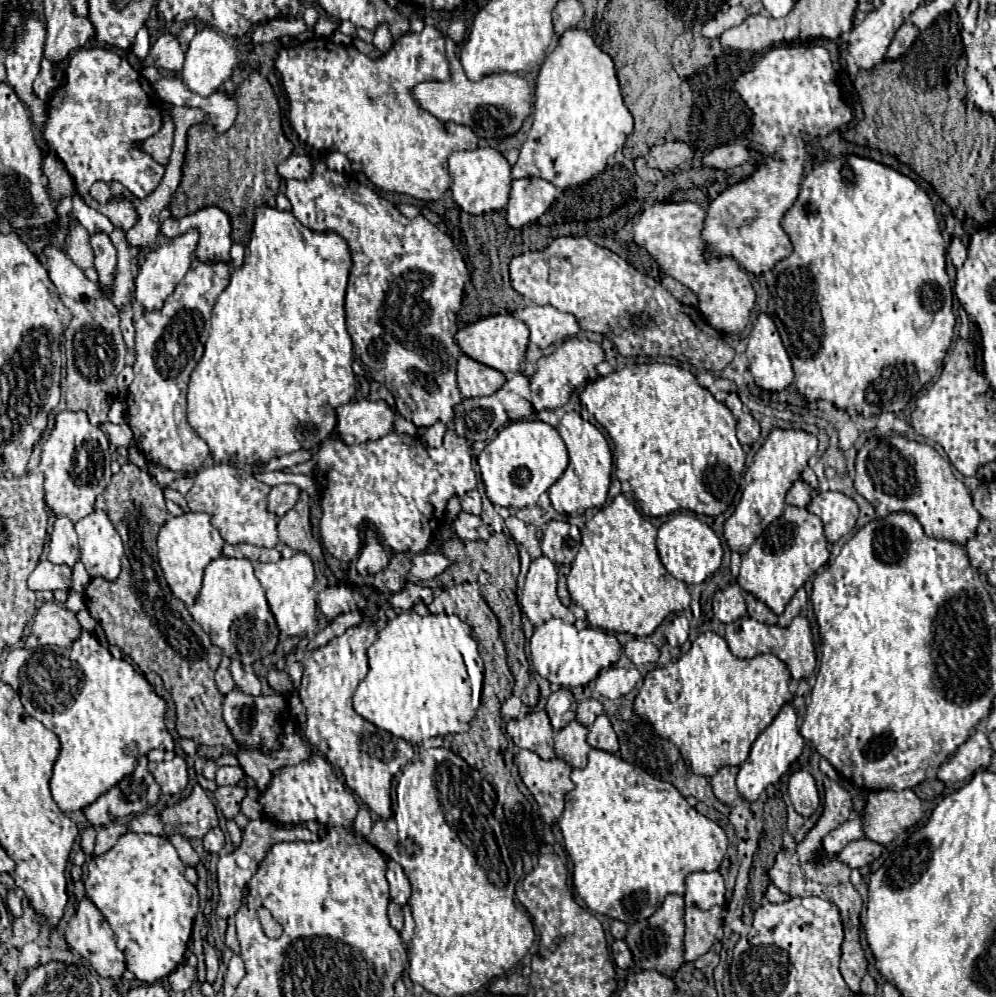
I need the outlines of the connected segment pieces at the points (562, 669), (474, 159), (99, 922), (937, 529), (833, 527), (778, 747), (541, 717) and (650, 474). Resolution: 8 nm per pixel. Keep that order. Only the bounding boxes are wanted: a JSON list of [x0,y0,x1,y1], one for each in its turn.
[[530,618,622,688],[448,146,512,214],[64,896,126,978],[854,434,980,546],[808,492,858,544],[736,704,806,802],[506,712,554,760],[580,362,746,516]]

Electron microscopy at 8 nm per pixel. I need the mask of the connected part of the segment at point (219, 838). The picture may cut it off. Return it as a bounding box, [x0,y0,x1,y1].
[204,828,224,852]

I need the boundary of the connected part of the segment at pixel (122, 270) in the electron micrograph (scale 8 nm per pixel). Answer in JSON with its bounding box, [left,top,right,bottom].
[110,228,134,310]

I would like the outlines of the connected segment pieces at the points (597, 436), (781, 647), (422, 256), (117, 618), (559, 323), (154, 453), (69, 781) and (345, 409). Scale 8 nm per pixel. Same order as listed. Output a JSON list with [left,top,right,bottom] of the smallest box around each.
[[548,412,612,514],[724,616,816,680],[286,160,470,426],[86,464,310,792],[514,304,580,348],[126,260,234,472],[2,632,174,812],[336,400,394,444]]

